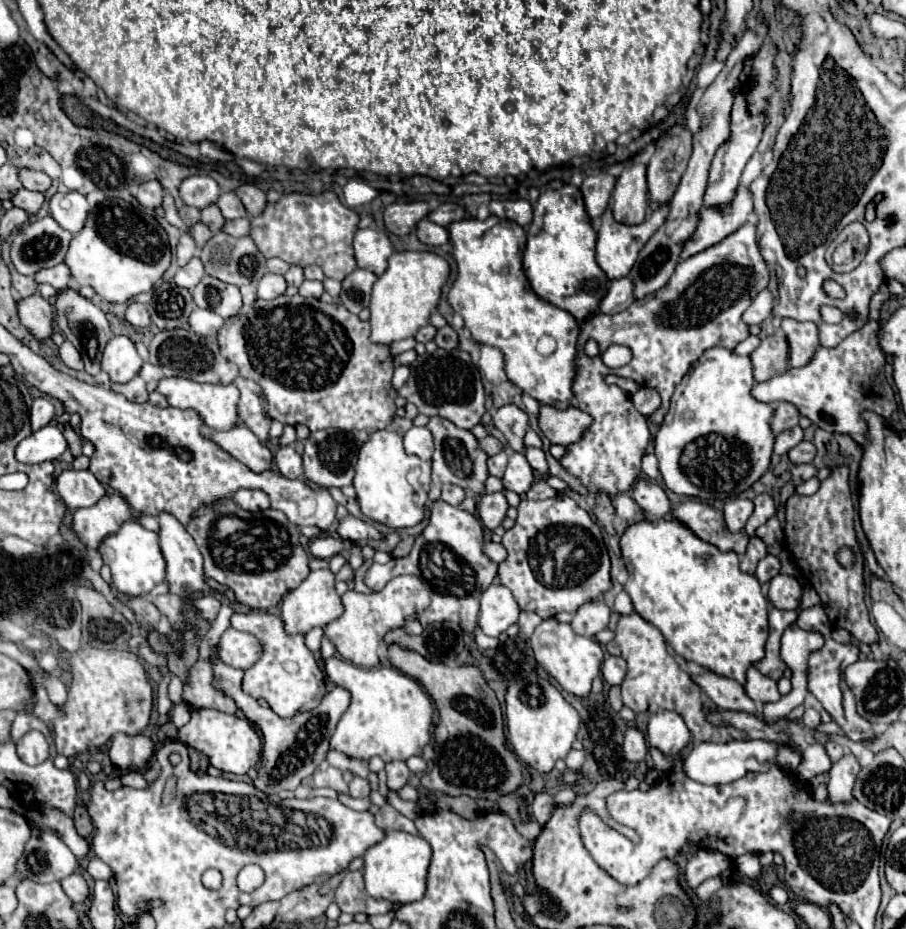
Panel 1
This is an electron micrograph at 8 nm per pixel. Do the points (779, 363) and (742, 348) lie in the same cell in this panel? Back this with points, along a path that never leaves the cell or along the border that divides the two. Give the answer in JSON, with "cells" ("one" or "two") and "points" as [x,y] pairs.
{"cells":"two","points":[[750,356],[751,353],[753,353],[753,351],[755,351],[755,349],[757,349],[757,347],[759,347],[759,345],[761,344],[761,336]]}

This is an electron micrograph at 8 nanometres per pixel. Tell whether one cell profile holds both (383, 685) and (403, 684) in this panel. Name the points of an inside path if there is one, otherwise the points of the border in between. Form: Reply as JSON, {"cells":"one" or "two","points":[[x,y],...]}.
{"cells":"one","points":[[392,683]]}

